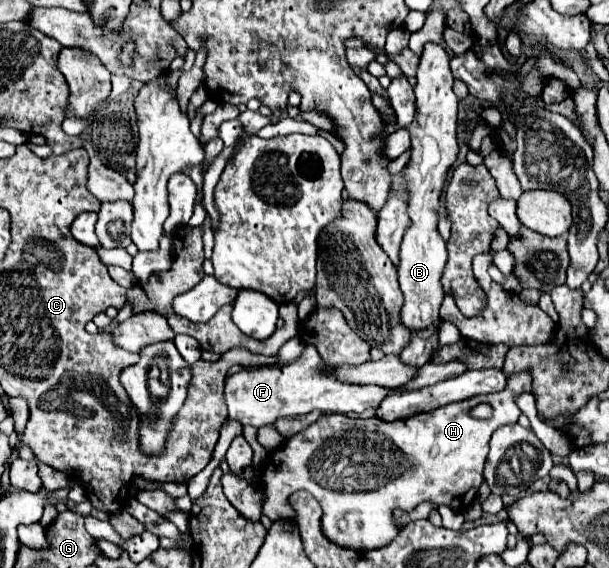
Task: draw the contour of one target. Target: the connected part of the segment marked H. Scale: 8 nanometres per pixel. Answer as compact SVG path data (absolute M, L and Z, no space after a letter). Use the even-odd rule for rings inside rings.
M519 373L509 377L507 389L491 395L475 395L465 401L455 401L443 405L439 409L419 413L399 421L381 421L377 417L369 421L353 421L347 415L323 415L307 429L289 437L281 449L275 449L269 457L269 467L265 467L265 489L261 501L261 513L271 521L291 519L295 521L295 511L287 505L289 495L305 489L319 501L323 509L321 527L325 537L353 551L379 549L391 543L401 531L403 525L395 523L395 509L413 511L421 501L433 501L435 505L449 505L455 511L463 511L477 497L479 485L483 483L483 467L489 453L489 439L495 429L507 423L517 423L521 409L515 405L515 397L523 391L531 391L531 377L527 373ZM479 403L489 403L493 407L493 417L487 421L473 419L469 409Z

